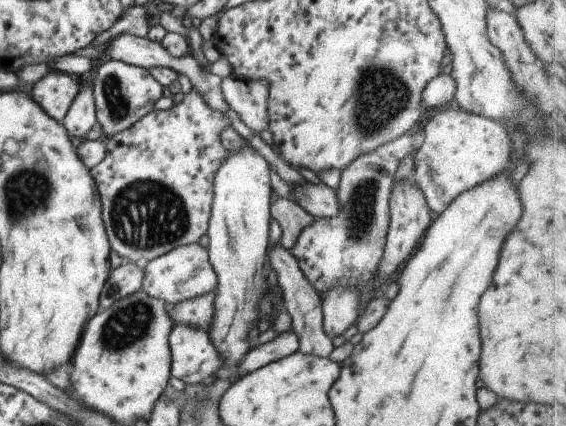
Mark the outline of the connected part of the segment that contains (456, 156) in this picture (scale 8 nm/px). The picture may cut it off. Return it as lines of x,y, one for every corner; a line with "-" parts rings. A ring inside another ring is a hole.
452,106
448,110
436,113
426,121
421,133
423,136
419,139
414,152
412,175
414,185
422,193
432,215
442,213
450,205
450,201
456,195
460,195
462,191
468,191
468,189
484,183
484,181
494,179
496,175
508,171
512,165
512,143
510,143
506,131
502,129
502,125
498,125
497,121
490,118
468,113
462,108

